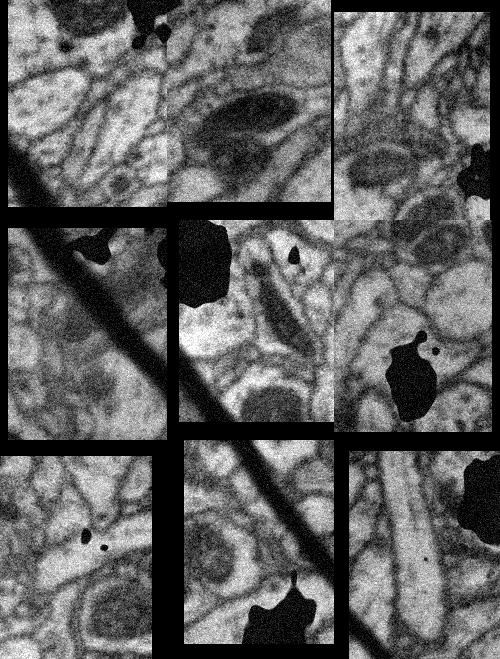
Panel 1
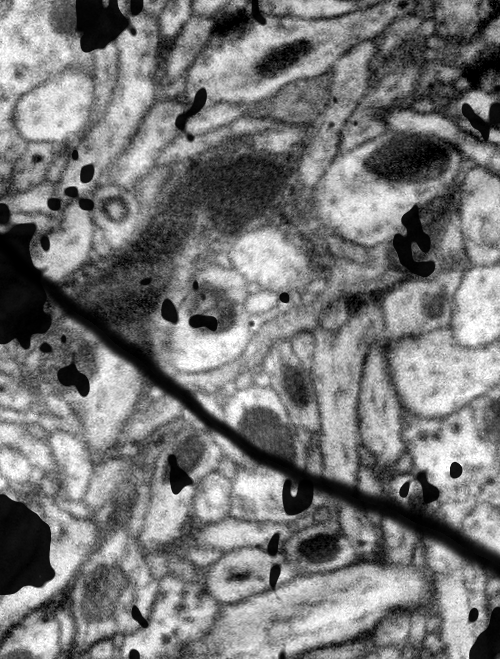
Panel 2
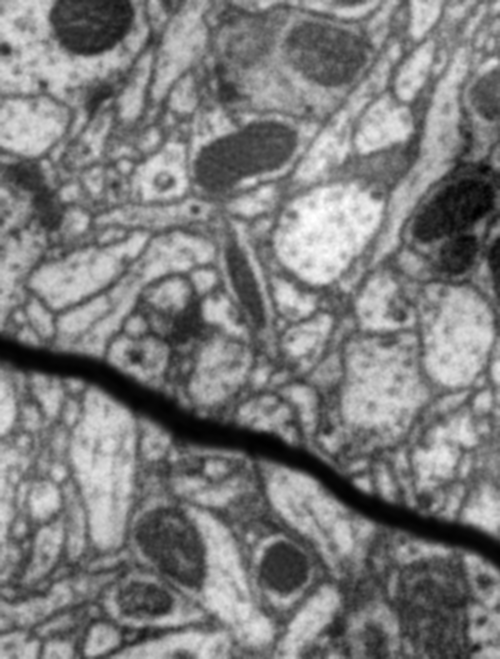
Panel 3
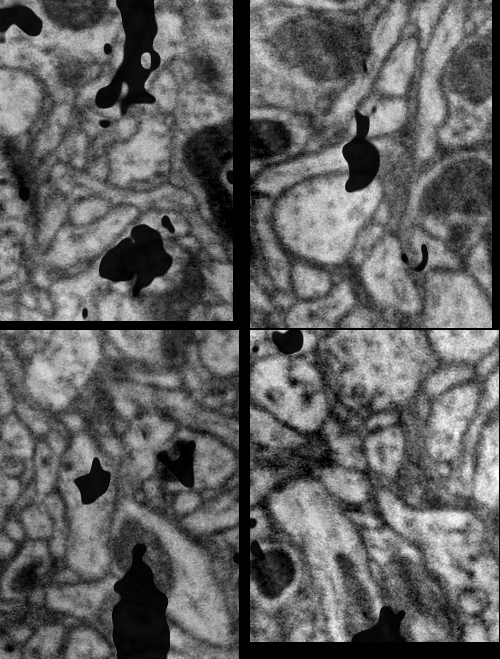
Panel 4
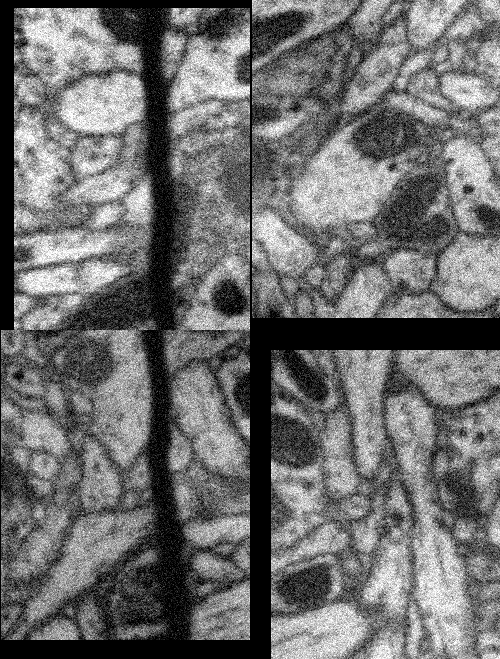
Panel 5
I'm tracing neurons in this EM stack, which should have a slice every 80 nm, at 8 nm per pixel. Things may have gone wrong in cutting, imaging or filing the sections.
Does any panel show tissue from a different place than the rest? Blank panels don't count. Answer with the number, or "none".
none

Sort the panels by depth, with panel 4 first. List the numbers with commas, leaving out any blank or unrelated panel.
4, 3, 1, 5, 2

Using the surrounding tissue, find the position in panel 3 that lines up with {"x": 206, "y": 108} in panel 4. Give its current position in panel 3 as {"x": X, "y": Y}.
{"x": 221, "y": 122}

